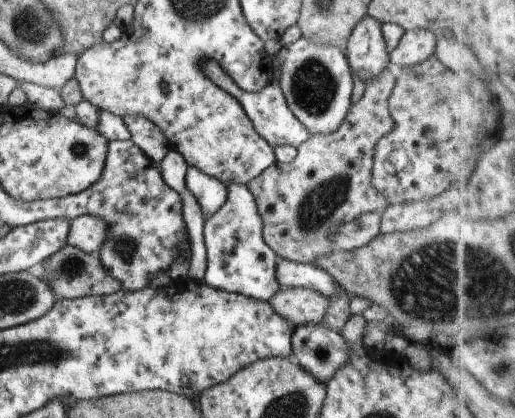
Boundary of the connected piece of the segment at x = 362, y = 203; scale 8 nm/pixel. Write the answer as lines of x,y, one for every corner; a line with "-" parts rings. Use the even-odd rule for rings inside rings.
383,69
376,77
370,78
365,84
364,93
359,100
350,106
343,124
330,135
318,135
302,142
297,147
297,155
290,162
275,161
257,178
246,184
253,194
259,214
262,218
262,235
264,241
277,252
280,258
299,262
314,263
319,255
327,254
336,249
332,243
333,234
341,223
355,220
366,212
381,213
391,205
386,198
373,186
372,166
375,145
395,126
388,109
388,100
396,83
395,70

